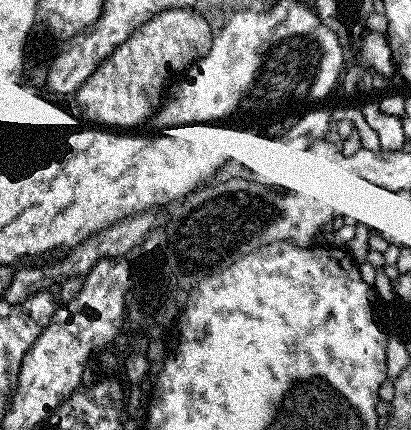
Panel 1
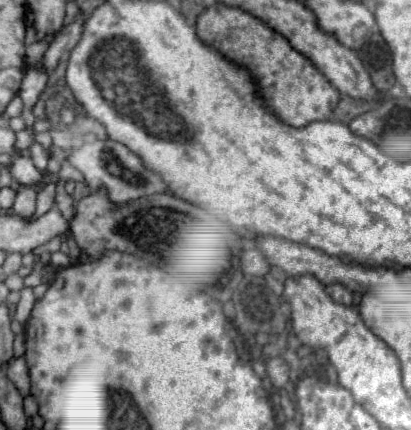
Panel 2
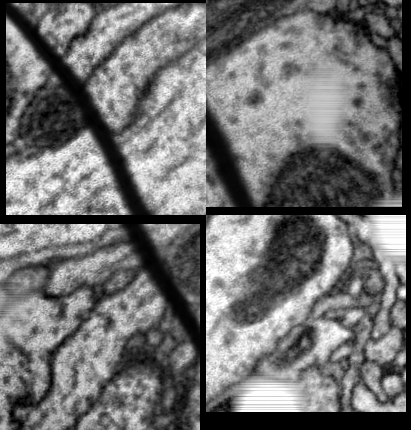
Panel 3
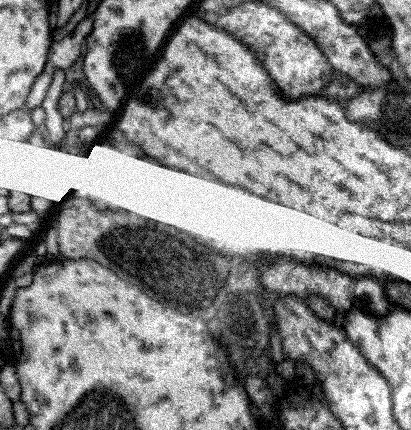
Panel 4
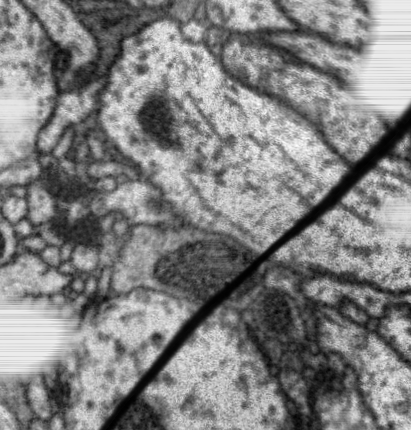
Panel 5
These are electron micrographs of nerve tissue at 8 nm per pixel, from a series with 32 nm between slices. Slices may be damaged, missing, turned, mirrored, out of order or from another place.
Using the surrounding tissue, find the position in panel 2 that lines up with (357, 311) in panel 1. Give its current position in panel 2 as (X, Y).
(53, 329)

